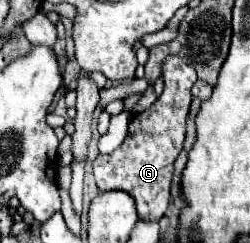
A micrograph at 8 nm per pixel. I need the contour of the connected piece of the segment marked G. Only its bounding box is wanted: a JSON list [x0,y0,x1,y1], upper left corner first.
[93,56,197,220]

